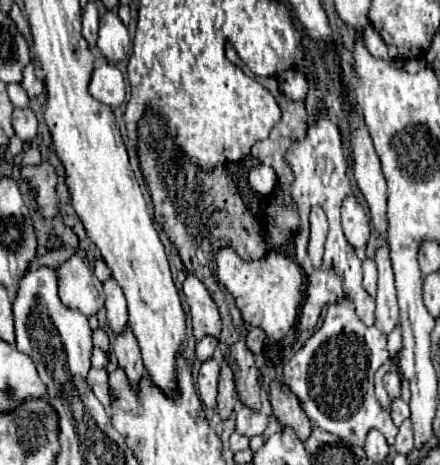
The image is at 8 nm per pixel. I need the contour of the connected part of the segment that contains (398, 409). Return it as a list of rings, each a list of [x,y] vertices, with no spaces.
[[[395,398],[393,400],[393,404],[391,404],[391,418],[393,418],[393,422],[397,424],[397,426],[401,426],[401,422],[405,420],[405,418],[409,418],[409,404],[407,402],[403,402],[401,398]]]

